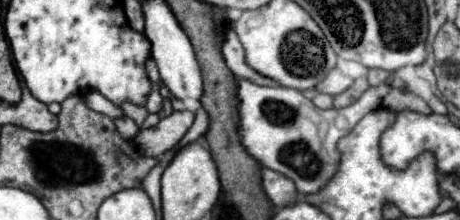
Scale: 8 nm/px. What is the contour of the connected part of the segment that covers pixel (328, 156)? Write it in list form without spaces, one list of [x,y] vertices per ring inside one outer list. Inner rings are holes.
[[[238,79],[236,97],[240,117],[240,143],[262,167],[288,177],[296,185],[298,193],[318,193],[338,173],[338,163],[342,157],[336,145],[338,139],[346,137],[366,113],[382,107],[382,99],[388,95],[388,91],[390,85],[382,83],[370,87],[358,101],[354,101],[346,109],[322,111],[296,89],[264,87],[248,79]],[[340,119],[346,119],[346,129],[340,129]]]

